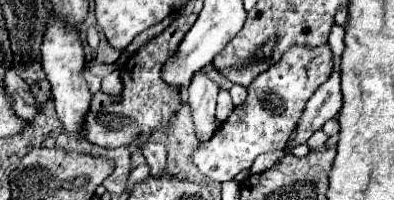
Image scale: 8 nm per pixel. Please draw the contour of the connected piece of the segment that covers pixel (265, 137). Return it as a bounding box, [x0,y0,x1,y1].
[191,43,335,183]

